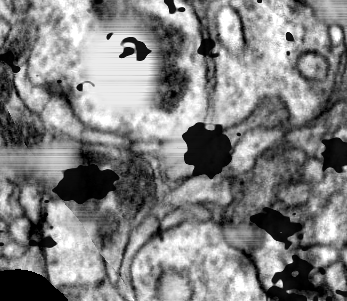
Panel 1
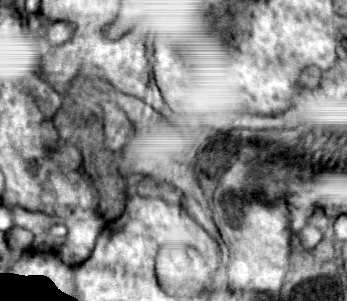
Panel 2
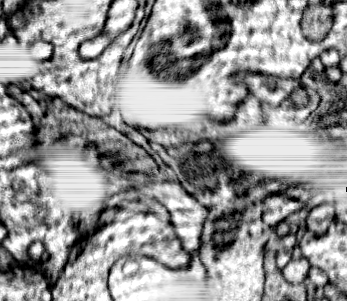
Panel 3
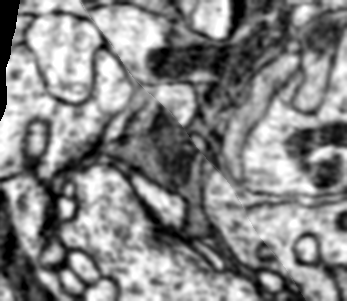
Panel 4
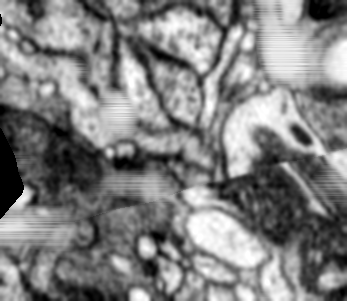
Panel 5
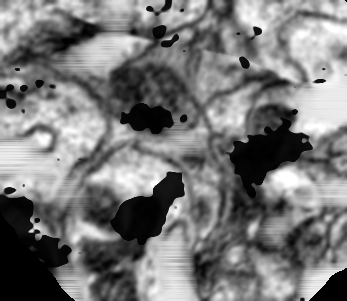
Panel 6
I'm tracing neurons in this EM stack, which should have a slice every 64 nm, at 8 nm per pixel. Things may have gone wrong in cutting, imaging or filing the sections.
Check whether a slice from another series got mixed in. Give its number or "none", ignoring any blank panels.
5

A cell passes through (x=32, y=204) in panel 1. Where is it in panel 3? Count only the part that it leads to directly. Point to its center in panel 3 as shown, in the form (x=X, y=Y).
(x=274, y=208)

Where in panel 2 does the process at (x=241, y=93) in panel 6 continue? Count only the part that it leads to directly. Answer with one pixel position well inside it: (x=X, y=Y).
(x=155, y=164)

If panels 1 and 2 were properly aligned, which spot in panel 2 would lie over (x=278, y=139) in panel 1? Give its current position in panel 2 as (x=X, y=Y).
(x=81, y=104)

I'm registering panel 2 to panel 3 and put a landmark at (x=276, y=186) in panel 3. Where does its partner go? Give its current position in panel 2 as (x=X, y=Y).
(x=307, y=173)

